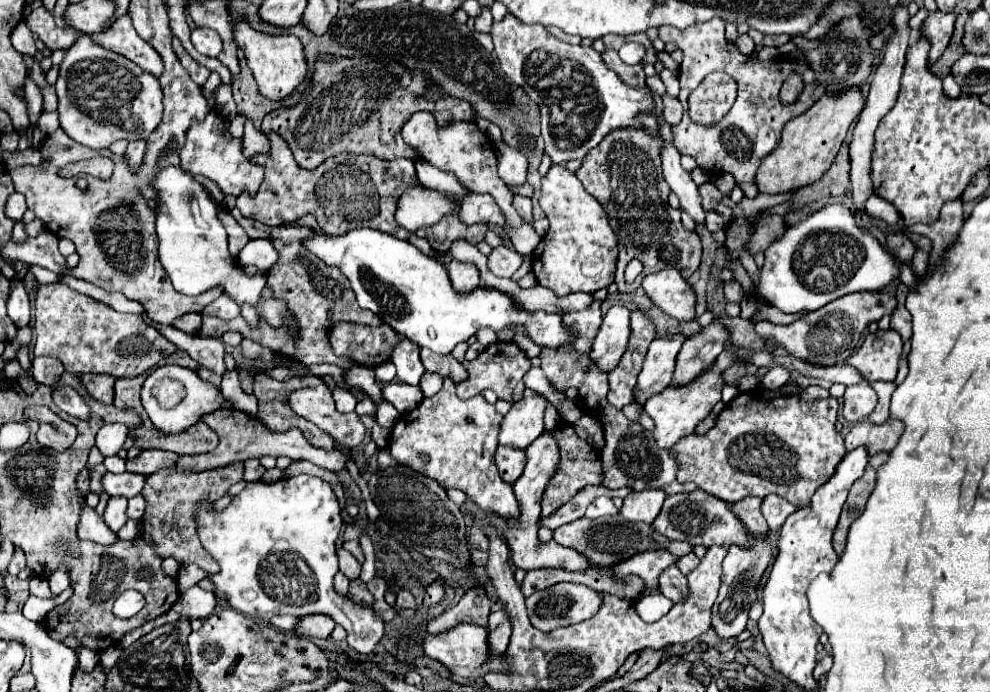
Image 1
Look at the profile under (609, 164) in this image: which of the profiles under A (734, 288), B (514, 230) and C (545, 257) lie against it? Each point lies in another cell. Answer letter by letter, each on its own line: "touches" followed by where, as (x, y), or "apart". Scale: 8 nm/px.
A: apart
B: apart
C: touches (607, 219)

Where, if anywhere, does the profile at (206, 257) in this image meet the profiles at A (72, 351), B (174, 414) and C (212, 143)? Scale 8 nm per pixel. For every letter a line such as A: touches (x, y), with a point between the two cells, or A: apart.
A: apart
B: apart
C: touches (186, 169)

